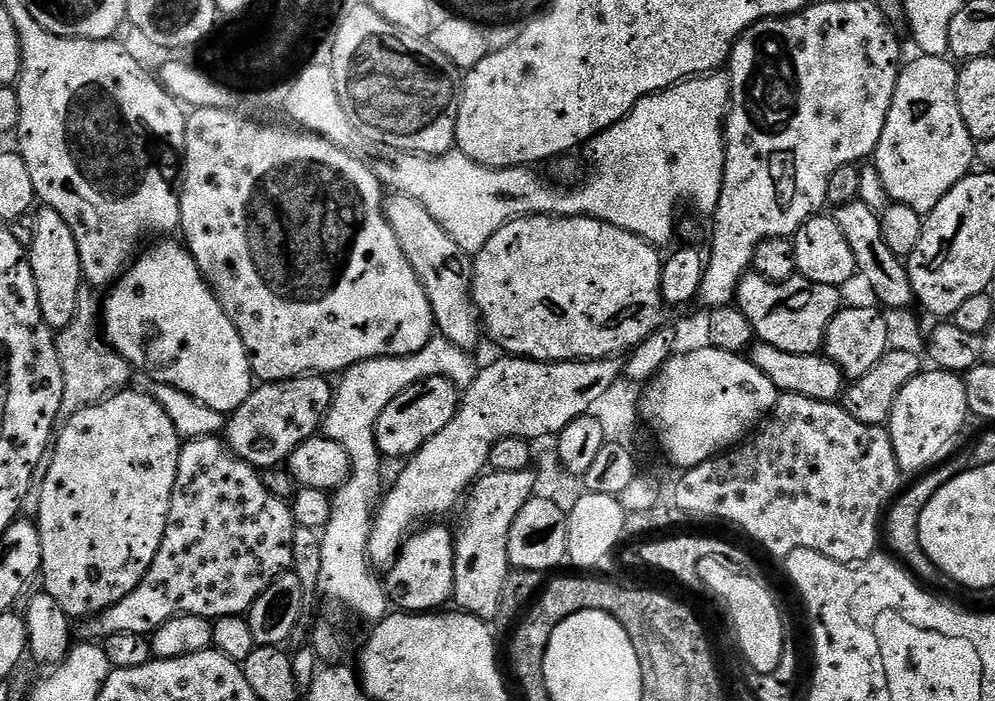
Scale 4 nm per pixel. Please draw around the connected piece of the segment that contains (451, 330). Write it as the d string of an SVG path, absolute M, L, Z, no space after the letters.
M403 194L393 197L393 200L391 197L385 203L384 214L430 298L439 335L454 342L454 346L476 350L485 330L480 312L472 300L473 257L464 252L462 246L458 246L458 242L454 242L454 238L450 238L450 234L446 234L438 222L434 222L434 218L430 218L430 210L426 210L422 202Z

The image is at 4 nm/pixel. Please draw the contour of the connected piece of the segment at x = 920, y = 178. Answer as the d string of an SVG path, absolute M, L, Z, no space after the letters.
M920 54L916 58L900 69L890 114L886 114L886 126L882 138L878 138L874 163L889 201L927 214L946 198L958 181L973 171L977 163L977 141L972 139L970 130L966 130L962 110L958 110L960 73L957 65L943 56Z

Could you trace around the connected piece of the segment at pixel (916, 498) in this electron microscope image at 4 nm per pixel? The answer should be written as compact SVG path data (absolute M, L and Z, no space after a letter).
M949 459L947 462L933 467L931 470L923 473L919 478L913 479L916 481L908 489L905 487L893 499L886 512L886 544L888 540L889 546L892 547L893 553L891 552L891 555L917 581L923 582L925 585L935 582L936 576L938 577L938 569L936 563L926 554L926 550L922 550L920 519L922 518L922 510L926 510L926 502L930 502L930 498L934 498L934 494L938 494L938 490L942 490L942 486L946 486L946 482L950 482L955 476L965 472L966 464L963 464L960 460L951 460Z

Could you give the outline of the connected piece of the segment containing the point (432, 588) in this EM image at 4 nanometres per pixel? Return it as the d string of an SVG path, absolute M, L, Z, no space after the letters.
M436 526L421 527L404 541L404 547L383 577L384 591L388 593L389 601L401 612L431 614L443 609L447 605L444 603L453 599L456 553L454 532L451 527L432 527Z

